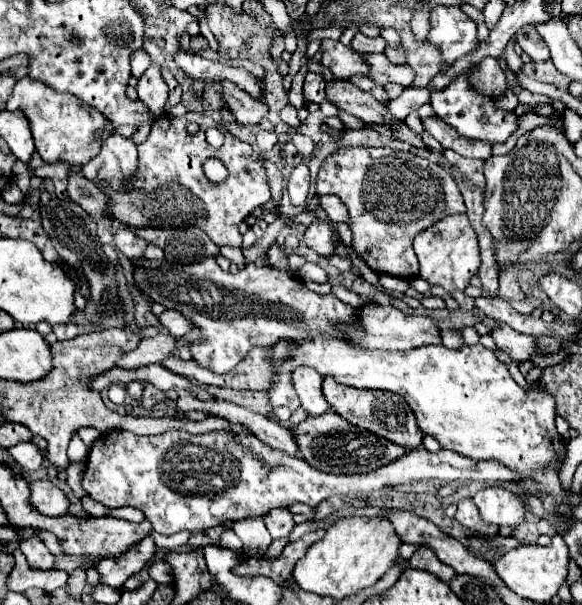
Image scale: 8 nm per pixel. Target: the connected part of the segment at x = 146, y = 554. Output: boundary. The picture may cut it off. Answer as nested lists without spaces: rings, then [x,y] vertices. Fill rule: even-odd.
[[[145,537],[137,543],[137,547],[129,549],[121,557],[107,557],[105,561],[97,563],[97,571],[103,575],[103,583],[111,587],[119,587],[131,575],[139,573],[143,567],[153,563],[159,555],[159,549],[151,537]]]

